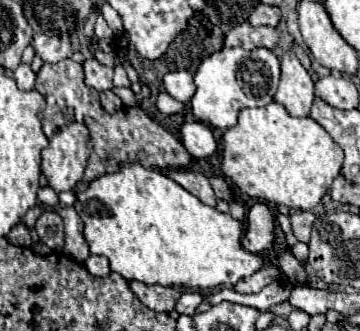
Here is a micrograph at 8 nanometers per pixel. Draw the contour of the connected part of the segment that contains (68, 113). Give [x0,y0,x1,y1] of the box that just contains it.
[35,59,193,185]

